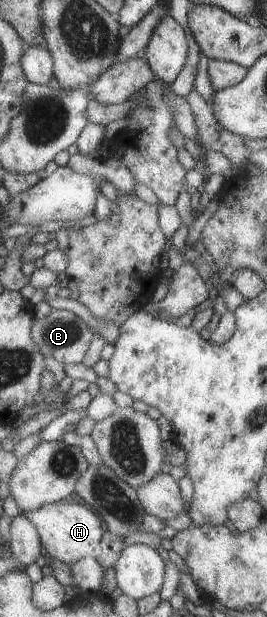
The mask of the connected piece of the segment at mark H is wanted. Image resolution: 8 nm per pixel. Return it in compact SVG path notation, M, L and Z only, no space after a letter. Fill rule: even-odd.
M63 500L59 503L43 505L36 511L25 511L25 514L39 529L44 556L47 559L59 559L71 565L87 557L99 556L102 538L107 528L103 519L89 505L72 504L69 500Z

